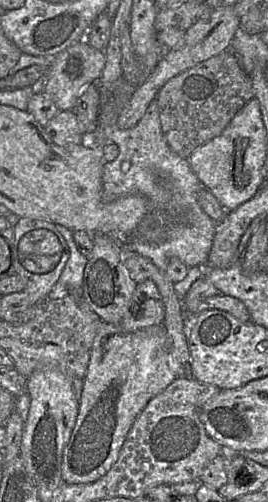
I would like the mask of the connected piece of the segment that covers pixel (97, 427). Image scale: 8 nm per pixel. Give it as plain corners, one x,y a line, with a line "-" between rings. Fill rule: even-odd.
101,322
91,348
91,355
75,427
66,444
62,460
62,480
66,484
88,484
104,476
117,461
127,434
148,402
181,376
181,364
168,348
163,324
136,332
126,332
120,325

